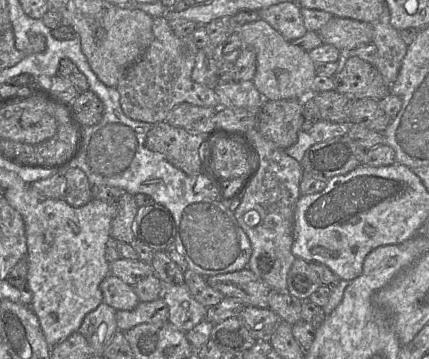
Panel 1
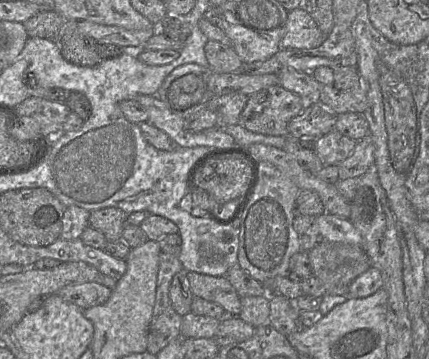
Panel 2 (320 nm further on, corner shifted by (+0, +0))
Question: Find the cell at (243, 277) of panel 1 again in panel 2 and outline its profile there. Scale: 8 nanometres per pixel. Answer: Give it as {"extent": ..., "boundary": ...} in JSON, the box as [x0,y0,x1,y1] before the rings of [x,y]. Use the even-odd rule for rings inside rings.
{"extent":[186,272,241,316],"boundary":[[[187,272],[186,275],[195,297],[220,305],[226,314],[239,316],[241,298],[225,275],[216,277],[197,272]]]}

